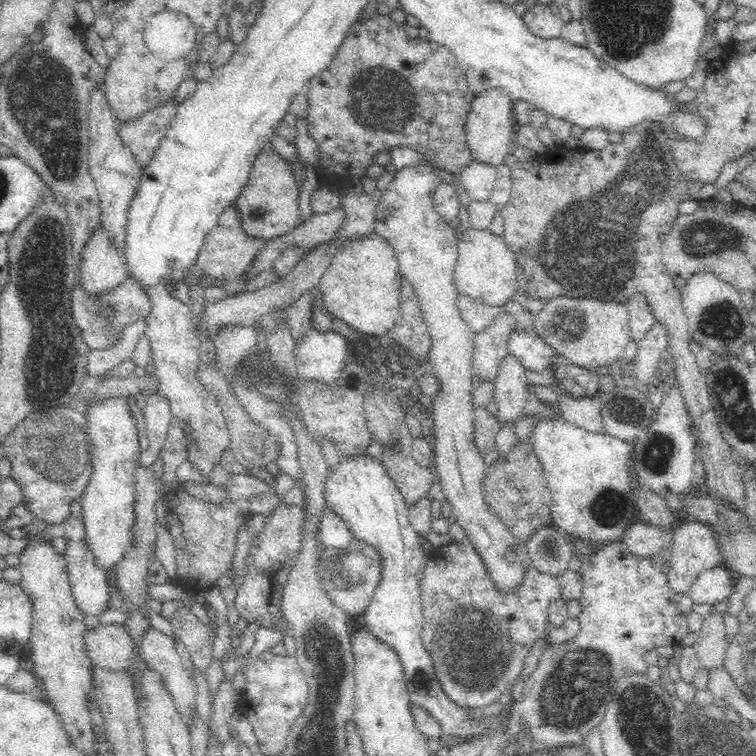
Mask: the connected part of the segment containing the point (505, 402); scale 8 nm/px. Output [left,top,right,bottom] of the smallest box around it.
[493,352,528,422]

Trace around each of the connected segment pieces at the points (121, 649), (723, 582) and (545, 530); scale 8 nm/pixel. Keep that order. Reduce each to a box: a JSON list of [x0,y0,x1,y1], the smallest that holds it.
[[84,622,132,670],[686,564,737,605],[524,526,574,574]]

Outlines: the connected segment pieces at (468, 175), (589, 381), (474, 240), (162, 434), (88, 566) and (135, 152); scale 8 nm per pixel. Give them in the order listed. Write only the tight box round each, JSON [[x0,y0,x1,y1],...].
[[457,160,496,201],[554,359,600,397],[453,227,519,308],[141,390,171,469],[64,538,109,614],[117,103,176,167]]

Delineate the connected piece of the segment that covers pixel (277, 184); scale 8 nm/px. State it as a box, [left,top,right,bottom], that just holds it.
[233,153,302,241]

